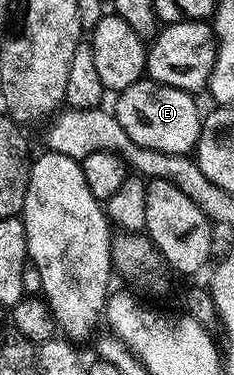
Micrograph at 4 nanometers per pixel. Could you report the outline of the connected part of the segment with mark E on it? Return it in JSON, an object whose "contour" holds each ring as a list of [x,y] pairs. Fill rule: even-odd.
{"contour":[[[150,77],[138,79],[129,89],[114,96],[115,119],[145,149],[157,149],[161,153],[191,155],[196,150],[199,134],[203,128],[201,110],[195,104],[196,96],[190,91],[182,91],[164,83],[156,83]]]}

